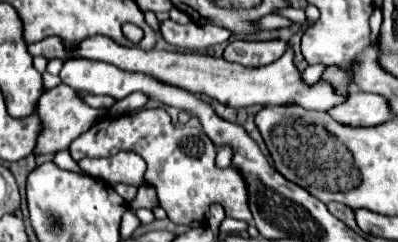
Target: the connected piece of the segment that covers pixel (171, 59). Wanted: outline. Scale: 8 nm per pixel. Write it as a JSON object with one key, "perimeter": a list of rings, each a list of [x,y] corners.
{"perimeter":[[[49,36],[41,42],[35,42],[29,46],[31,56],[45,56],[47,60],[59,58],[63,62],[73,60],[73,58],[83,58],[83,60],[93,60],[93,62],[107,62],[117,66],[119,70],[129,70],[129,72],[141,72],[147,74],[163,84],[177,86],[181,90],[187,90],[191,94],[205,94],[209,98],[219,100],[225,106],[231,108],[243,108],[243,106],[253,105],[299,105],[305,110],[317,110],[325,112],[331,106],[337,106],[339,102],[345,100],[345,96],[339,96],[327,86],[327,82],[317,82],[315,86],[305,86],[301,82],[301,76],[293,64],[293,52],[287,50],[283,58],[279,58],[273,64],[267,64],[263,68],[247,68],[237,62],[227,62],[221,56],[209,56],[209,54],[199,54],[199,52],[167,52],[167,50],[141,50],[137,46],[121,46],[115,40],[107,36],[89,36],[83,38],[81,42],[67,46],[59,36]]]}

